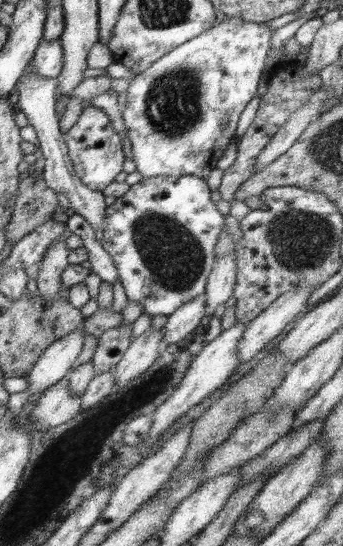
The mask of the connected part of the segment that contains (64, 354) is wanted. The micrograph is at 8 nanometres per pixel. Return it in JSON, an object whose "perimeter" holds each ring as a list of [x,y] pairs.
{"perimeter":[[[83,327],[72,331],[69,335],[54,341],[43,355],[35,362],[33,369],[25,376],[29,382],[26,390],[30,395],[37,395],[62,381],[72,370],[73,362],[80,354],[84,335]]]}

